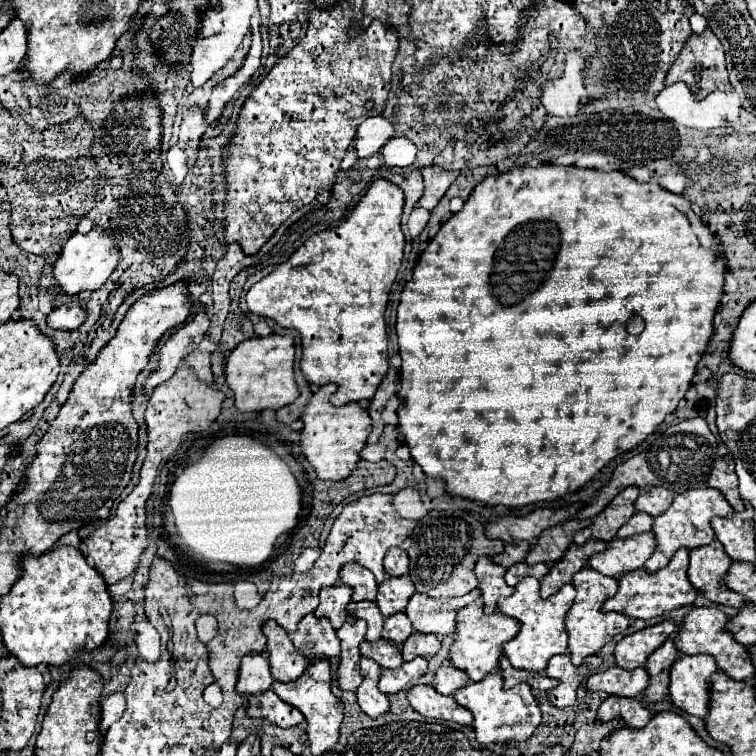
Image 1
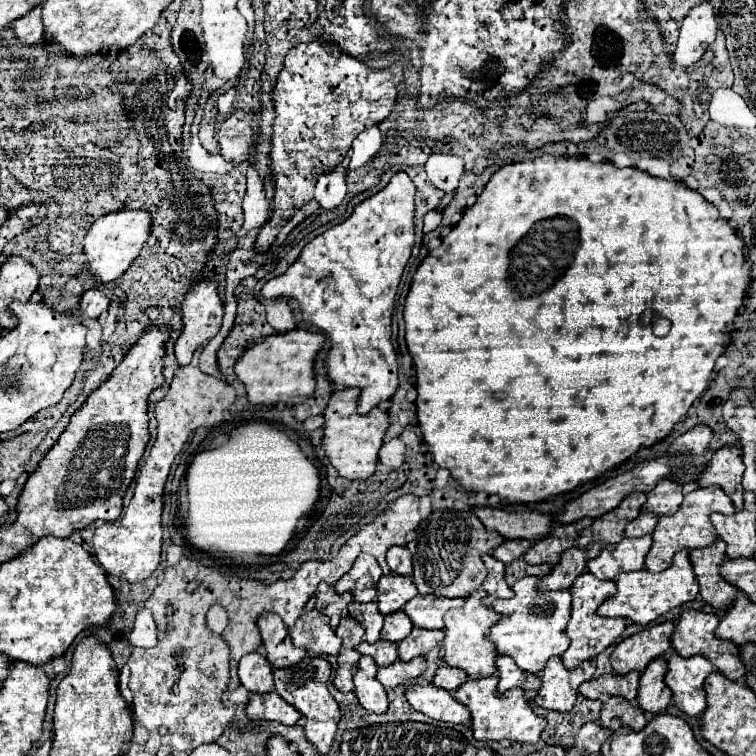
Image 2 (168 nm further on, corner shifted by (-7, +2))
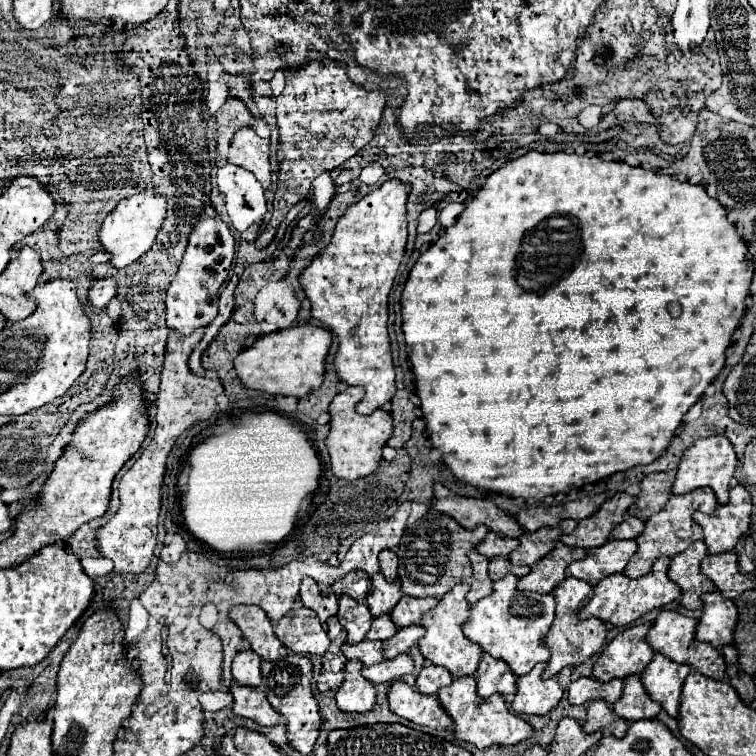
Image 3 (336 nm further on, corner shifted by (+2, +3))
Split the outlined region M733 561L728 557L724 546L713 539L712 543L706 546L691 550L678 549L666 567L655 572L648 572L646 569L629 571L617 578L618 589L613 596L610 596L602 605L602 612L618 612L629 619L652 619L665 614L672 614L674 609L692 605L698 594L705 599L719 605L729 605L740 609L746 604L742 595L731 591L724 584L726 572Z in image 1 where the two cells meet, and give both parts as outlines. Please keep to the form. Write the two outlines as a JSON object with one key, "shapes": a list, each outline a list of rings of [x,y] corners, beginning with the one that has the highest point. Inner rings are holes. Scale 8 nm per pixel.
{"shapes":[[[[714,538],[709,545],[689,550],[688,579],[708,601],[740,609],[746,604],[742,595],[724,584],[726,572],[732,563],[722,543]]],[[[678,549],[666,567],[655,572],[646,569],[629,571],[617,578],[618,589],[602,605],[602,612],[618,612],[629,619],[652,619],[665,614],[672,614],[674,609],[692,605],[699,592],[694,589],[688,579],[689,550]]]]}

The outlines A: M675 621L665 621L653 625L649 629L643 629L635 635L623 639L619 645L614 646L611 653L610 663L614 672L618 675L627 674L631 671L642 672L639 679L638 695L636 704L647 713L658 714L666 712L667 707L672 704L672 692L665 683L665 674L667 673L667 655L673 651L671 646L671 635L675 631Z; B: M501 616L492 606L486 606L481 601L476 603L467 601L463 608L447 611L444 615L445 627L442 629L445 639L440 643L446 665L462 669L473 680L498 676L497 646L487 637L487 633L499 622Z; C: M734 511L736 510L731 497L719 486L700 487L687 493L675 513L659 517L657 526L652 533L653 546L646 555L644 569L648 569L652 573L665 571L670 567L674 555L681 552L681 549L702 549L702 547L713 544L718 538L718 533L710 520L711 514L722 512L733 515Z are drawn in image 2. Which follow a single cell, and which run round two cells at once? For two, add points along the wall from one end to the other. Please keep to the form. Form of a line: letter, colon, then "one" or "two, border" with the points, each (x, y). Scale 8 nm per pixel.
A: two, border (666, 655), (656, 656), (643, 671)
B: one
C: one

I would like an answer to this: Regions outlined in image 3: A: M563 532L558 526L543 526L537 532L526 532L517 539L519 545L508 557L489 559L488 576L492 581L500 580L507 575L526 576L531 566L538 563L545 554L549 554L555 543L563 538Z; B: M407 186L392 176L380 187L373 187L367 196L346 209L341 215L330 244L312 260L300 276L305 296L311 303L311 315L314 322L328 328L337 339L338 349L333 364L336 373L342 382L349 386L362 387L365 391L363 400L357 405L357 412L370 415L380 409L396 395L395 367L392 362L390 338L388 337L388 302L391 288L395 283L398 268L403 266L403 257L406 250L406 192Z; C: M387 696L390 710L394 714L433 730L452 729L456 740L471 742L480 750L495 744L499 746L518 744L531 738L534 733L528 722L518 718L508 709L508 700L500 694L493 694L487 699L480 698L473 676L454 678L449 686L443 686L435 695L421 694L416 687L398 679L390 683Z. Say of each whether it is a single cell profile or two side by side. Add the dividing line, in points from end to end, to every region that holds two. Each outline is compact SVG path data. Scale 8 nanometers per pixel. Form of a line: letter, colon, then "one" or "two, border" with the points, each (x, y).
A: two, border (507, 557), (514, 564), (530, 566)
B: one
C: two, border (436, 695), (436, 700), (440, 707), (452, 721), (452, 728)

